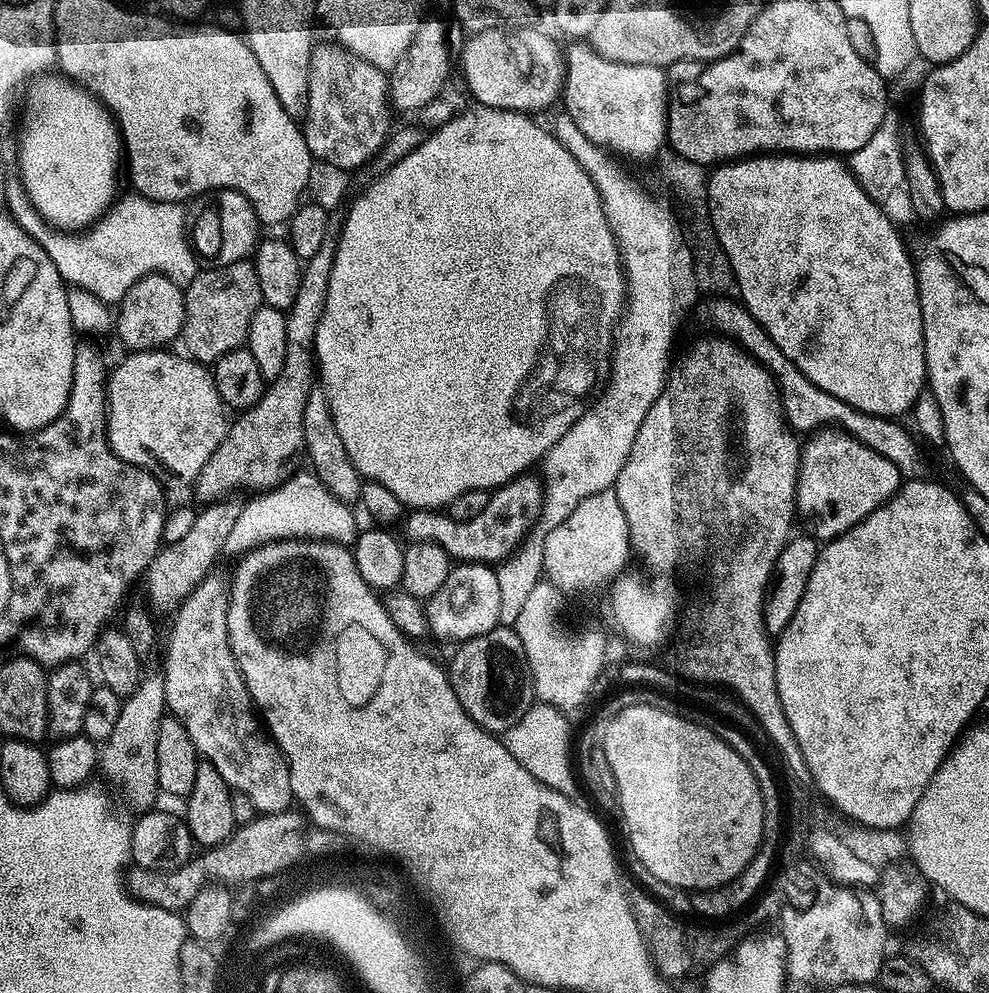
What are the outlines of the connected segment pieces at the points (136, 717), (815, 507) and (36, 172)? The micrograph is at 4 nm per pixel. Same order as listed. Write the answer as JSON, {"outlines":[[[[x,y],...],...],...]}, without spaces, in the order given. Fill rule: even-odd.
{"outlines":[[[[145,675],[140,681],[138,690],[130,694],[122,706],[122,714],[118,714],[118,723],[114,725],[114,734],[103,741],[102,747],[98,752],[98,768],[104,776],[120,791],[120,796],[132,808],[148,810],[158,797],[160,787],[158,786],[158,726],[163,722],[166,715],[166,705],[164,702],[164,677]]],[[[825,426],[809,435],[800,449],[800,473],[796,479],[796,511],[799,523],[804,523],[803,531],[820,542],[833,540],[846,530],[853,528],[862,518],[866,518],[878,506],[882,506],[893,494],[900,491],[902,477],[898,466],[890,458],[882,458],[870,446],[858,442],[836,426]]],[[[52,75],[39,77],[40,117],[25,118],[24,133],[20,132],[18,136],[16,164],[33,210],[53,228],[67,234],[76,234],[92,228],[117,199],[116,175],[122,172],[122,137],[112,113],[88,89],[63,75]]]]}

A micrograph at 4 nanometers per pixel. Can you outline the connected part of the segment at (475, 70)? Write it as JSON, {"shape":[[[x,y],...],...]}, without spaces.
{"shape":[[[536,26],[527,28],[487,28],[481,32],[473,32],[464,44],[464,57],[460,64],[464,67],[464,80],[472,91],[477,105],[486,108],[505,108],[511,112],[537,114],[543,108],[561,99],[564,90],[564,76],[566,73],[566,56],[556,45],[555,35],[547,36],[539,32]]]}

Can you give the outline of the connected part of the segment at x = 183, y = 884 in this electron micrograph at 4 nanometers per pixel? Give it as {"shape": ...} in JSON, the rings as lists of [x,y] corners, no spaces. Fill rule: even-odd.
{"shape":[[[296,810],[269,812],[267,814],[257,815],[250,823],[239,825],[225,842],[201,851],[201,856],[199,856],[199,854],[193,855],[179,866],[129,867],[126,872],[126,891],[133,900],[138,900],[142,904],[149,904],[150,906],[161,908],[167,912],[183,913],[194,898],[194,894],[201,891],[201,888],[205,885],[203,883],[208,879],[216,880],[216,882],[223,885],[228,879],[248,877],[258,870],[262,872],[271,871],[271,869],[275,869],[278,864],[283,864],[287,861],[296,864],[297,861],[301,859],[300,855],[305,855],[306,852],[306,827],[304,828],[304,824],[306,825],[305,817]]]}

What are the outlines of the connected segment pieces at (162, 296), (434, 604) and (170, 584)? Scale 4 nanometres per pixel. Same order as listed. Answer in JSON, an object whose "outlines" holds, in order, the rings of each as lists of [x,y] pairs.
{"outlines":[[[[147,276],[134,282],[114,312],[114,332],[120,335],[125,349],[133,352],[167,349],[171,345],[168,343],[184,331],[184,294],[181,285],[170,282],[165,276]]],[[[461,563],[453,567],[452,573],[438,586],[438,590],[426,601],[428,630],[440,640],[463,642],[486,634],[500,624],[502,606],[495,567],[486,564]]],[[[235,499],[221,500],[201,507],[194,518],[194,530],[179,542],[164,544],[156,557],[148,564],[148,600],[160,612],[175,613],[180,603],[195,590],[198,584],[213,571],[216,559],[222,556],[226,538],[240,513],[240,504]]]]}

